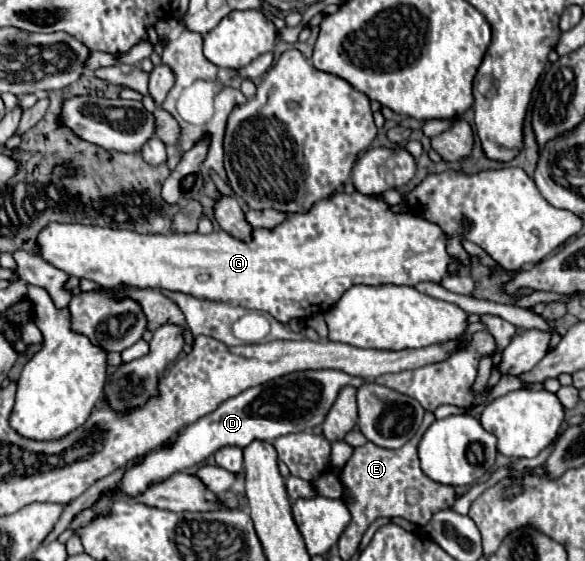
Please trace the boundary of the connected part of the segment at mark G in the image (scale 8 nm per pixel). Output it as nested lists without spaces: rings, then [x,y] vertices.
[[[357,191],[351,195],[345,193],[335,193],[331,195],[331,199],[323,199],[319,203],[315,203],[315,207],[307,213],[307,215],[291,215],[287,217],[283,223],[275,225],[273,229],[259,229],[251,233],[249,241],[241,241],[237,237],[233,237],[227,231],[213,231],[209,235],[201,235],[201,233],[171,233],[171,235],[139,235],[135,231],[119,231],[119,229],[109,229],[109,227],[83,227],[79,223],[69,223],[69,225],[61,225],[61,223],[51,223],[51,227],[45,227],[39,233],[39,247],[41,247],[41,257],[55,265],[57,269],[65,271],[67,275],[79,277],[79,279],[89,279],[95,281],[101,287],[127,287],[127,289],[167,289],[167,291],[179,291],[197,299],[209,299],[209,301],[219,301],[219,303],[233,303],[245,309],[255,309],[255,311],[263,311],[273,315],[279,323],[287,325],[291,319],[299,319],[305,321],[307,315],[317,315],[317,313],[325,313],[327,309],[331,309],[347,289],[355,287],[355,285],[373,285],[373,287],[381,287],[381,285],[417,285],[421,281],[433,281],[433,283],[441,283],[443,277],[449,275],[457,275],[449,269],[451,261],[455,261],[449,253],[447,253],[447,235],[441,231],[441,227],[425,217],[419,215],[411,215],[411,213],[395,213],[391,209],[389,203],[377,199],[377,197],[367,197],[367,195],[359,195]]]

